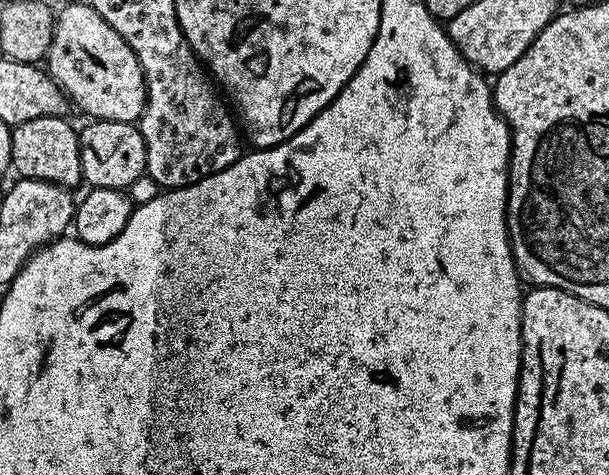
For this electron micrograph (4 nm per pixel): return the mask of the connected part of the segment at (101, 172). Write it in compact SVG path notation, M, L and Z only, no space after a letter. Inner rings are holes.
M92 120L79 129L78 138L83 183L87 187L123 191L147 173L145 140L136 124Z

